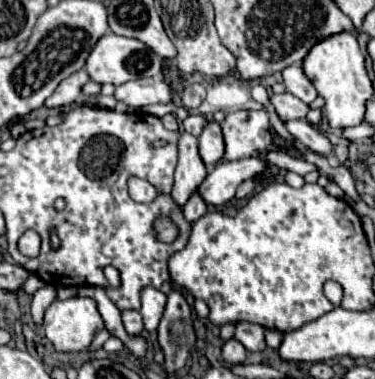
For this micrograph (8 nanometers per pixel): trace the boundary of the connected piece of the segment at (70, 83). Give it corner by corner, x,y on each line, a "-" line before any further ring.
79,70
75,74
71,74
69,78
65,78
57,90
45,100
47,108
59,108
59,106
69,106
73,104
79,96
81,96
81,88
89,82
89,74
85,70

